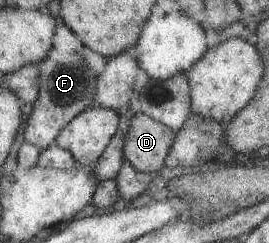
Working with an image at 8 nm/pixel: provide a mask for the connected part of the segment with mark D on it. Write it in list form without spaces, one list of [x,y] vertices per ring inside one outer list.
[[[138,112],[126,125],[122,157],[136,171],[155,174],[163,166],[164,157],[172,145],[175,131]]]

